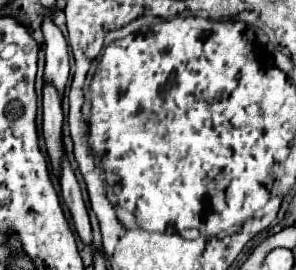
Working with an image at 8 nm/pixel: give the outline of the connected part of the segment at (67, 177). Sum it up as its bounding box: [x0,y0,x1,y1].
[60,152,92,244]

